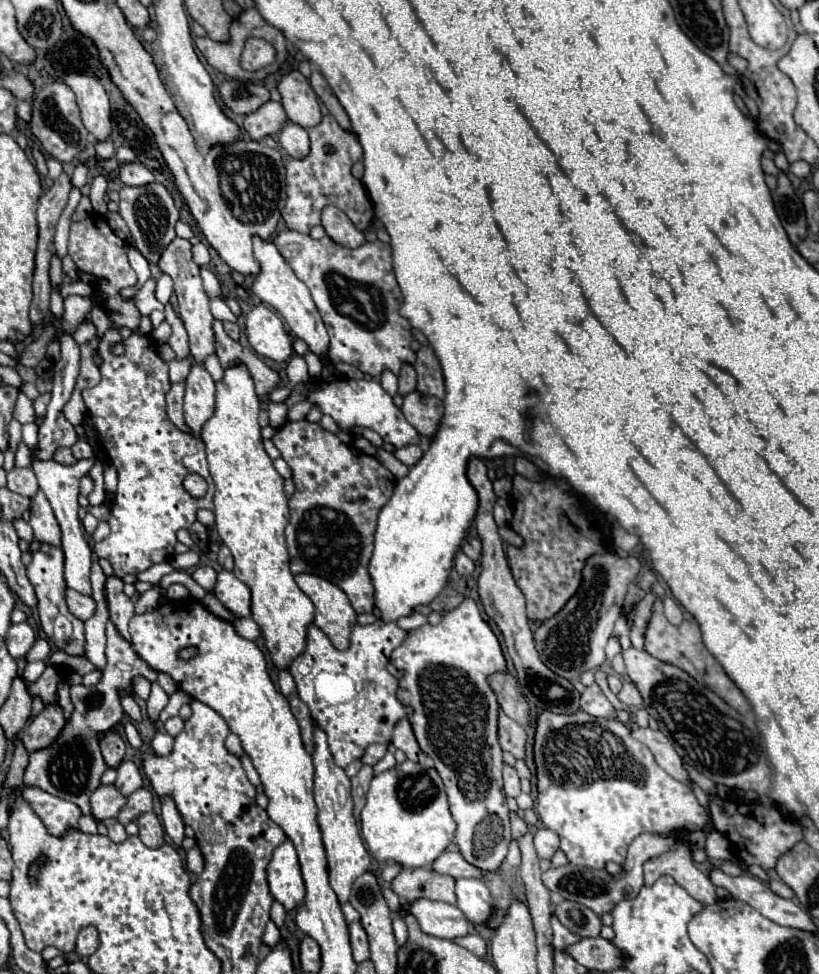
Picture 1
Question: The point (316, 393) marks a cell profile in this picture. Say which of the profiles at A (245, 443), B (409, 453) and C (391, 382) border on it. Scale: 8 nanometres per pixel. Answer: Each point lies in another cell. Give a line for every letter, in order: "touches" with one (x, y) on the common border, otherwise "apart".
A: apart
B: touches (408, 445)
C: touches (384, 389)

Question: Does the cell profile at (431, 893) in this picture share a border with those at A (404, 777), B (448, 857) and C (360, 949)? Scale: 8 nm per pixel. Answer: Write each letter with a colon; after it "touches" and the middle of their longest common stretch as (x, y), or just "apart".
A: touches (416, 867)
B: touches (442, 873)
C: apart

